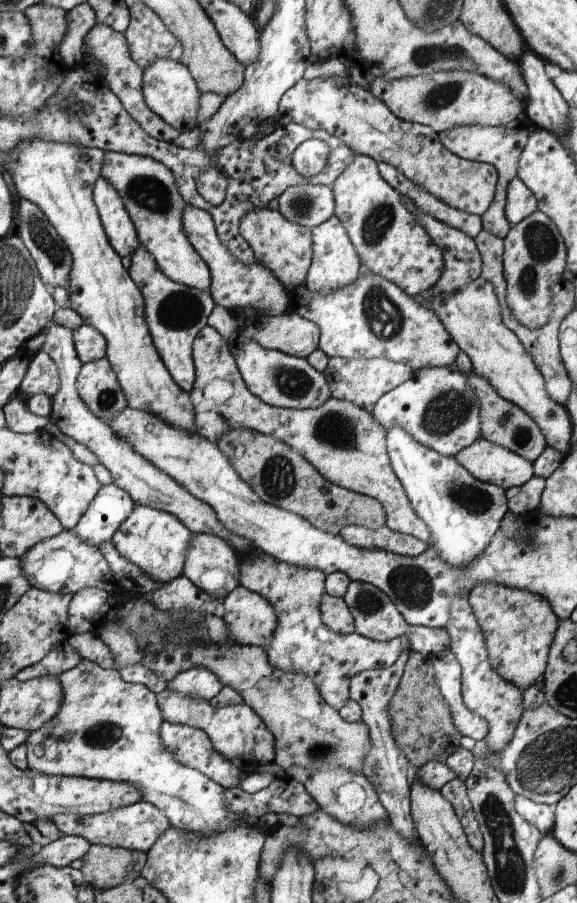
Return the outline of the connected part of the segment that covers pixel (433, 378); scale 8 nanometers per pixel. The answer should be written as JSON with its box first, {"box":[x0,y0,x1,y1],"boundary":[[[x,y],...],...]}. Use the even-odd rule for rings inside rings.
{"box":[370,363,481,457],"boundary":[[[456,363],[414,370],[410,379],[382,396],[370,412],[387,431],[394,427],[406,429],[418,442],[445,457],[455,457],[481,437],[478,397]]]}

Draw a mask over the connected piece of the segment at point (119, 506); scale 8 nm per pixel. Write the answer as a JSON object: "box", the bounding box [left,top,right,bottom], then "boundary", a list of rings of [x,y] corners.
{"box":[70,483,134,548],"boundary":[[[114,483],[102,485],[86,514],[70,531],[84,543],[99,548],[102,543],[112,540],[134,507],[129,492],[119,489]]]}

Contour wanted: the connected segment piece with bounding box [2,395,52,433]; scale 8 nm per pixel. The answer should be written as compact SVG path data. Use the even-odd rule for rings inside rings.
M19 395L14 396L2 409L7 419L8 428L15 433L36 433L37 430L52 424L49 416L39 417L28 410L27 403L22 401Z

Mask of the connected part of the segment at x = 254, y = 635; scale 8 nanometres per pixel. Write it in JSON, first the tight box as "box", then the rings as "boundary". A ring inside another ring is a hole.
{"box":[221,585,278,648],"boundary":[[[239,585],[221,603],[224,606],[222,618],[230,628],[232,641],[240,645],[256,645],[262,648],[270,646],[278,628],[278,614],[268,599]]]}

